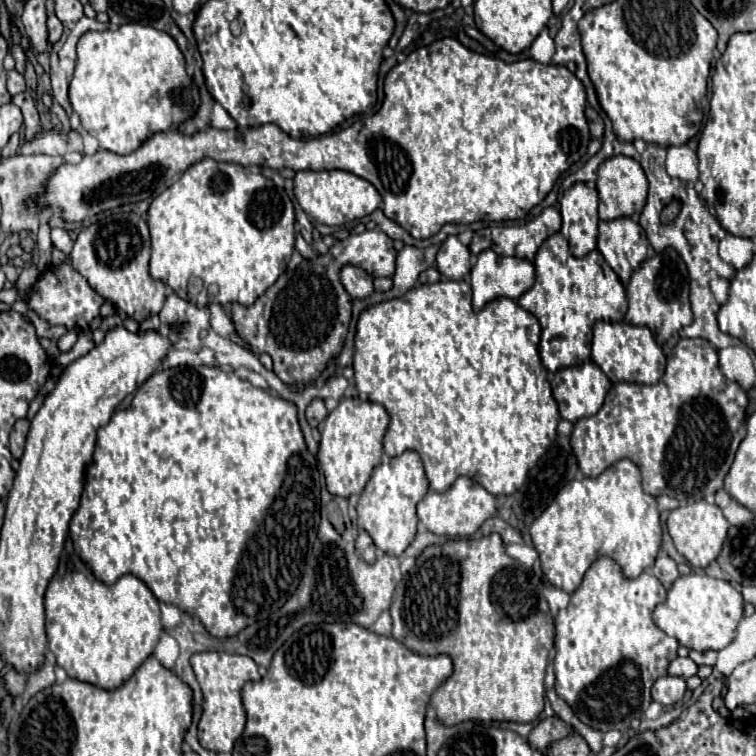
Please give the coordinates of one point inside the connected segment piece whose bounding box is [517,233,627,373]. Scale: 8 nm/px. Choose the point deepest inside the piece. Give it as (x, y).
(569, 295)

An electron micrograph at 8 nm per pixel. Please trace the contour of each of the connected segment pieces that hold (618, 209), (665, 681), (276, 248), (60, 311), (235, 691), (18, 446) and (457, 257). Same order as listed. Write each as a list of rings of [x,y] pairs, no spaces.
[[[617,155],[601,163],[597,173],[597,191],[599,191],[599,219],[613,221],[619,217],[637,217],[647,201],[647,177],[643,167],[625,155]]]
[[[665,675],[665,677],[655,681],[655,685],[651,689],[651,695],[653,695],[653,701],[657,701],[657,703],[675,705],[683,699],[685,691],[687,691],[687,685],[685,685],[683,677]]]
[[[201,159],[149,205],[149,273],[169,285],[181,299],[193,303],[207,303],[205,291],[193,299],[189,295],[189,281],[201,279],[205,289],[211,283],[219,285],[217,303],[253,305],[277,281],[291,259],[295,245],[293,223],[293,203],[271,179],[239,163]]]
[[[61,265],[51,267],[49,271],[43,273],[43,277],[33,285],[27,303],[29,309],[33,309],[39,317],[49,321],[51,325],[65,325],[67,329],[83,331],[95,317],[99,317],[99,307],[103,305],[103,301],[105,299],[97,295],[71,265]]]
[[[195,653],[191,657],[191,667],[203,691],[203,713],[199,721],[199,743],[215,753],[231,751],[235,739],[245,729],[245,709],[241,703],[241,687],[245,681],[261,679],[257,671],[257,663],[245,655],[229,655],[229,653]]]
[[[27,417],[19,419],[19,421],[15,423],[15,427],[13,427],[13,431],[11,431],[9,441],[11,441],[11,455],[13,455],[15,459],[19,459],[19,457],[23,455],[27,431],[29,431],[29,419],[27,419]]]
[[[455,235],[447,237],[437,251],[437,269],[447,279],[467,279],[471,271],[471,253]]]

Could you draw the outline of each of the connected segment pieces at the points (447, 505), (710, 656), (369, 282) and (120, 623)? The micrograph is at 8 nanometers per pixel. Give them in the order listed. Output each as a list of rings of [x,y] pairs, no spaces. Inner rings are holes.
[[[459,477],[455,485],[445,493],[429,491],[417,505],[419,523],[425,525],[425,529],[431,533],[447,537],[471,537],[483,525],[483,521],[493,517],[495,513],[495,497],[487,493],[479,483],[467,477]]]
[[[691,651],[689,657],[691,657],[697,665],[715,665],[715,661],[717,661],[717,651],[705,651],[705,653]]]
[[[345,265],[341,269],[341,283],[353,299],[365,299],[373,293],[373,277],[353,265]]]
[[[77,557],[61,559],[57,577],[51,579],[45,593],[45,611],[47,611],[47,647],[55,655],[57,665],[63,667],[71,679],[93,683],[101,689],[121,687],[135,673],[135,669],[147,657],[151,657],[163,629],[159,601],[141,579],[128,574],[113,585],[105,585],[99,579],[95,579],[91,569]]]

